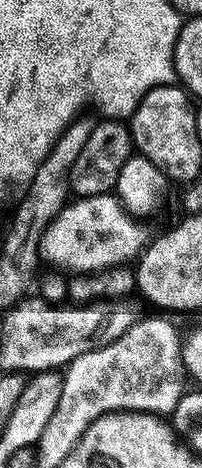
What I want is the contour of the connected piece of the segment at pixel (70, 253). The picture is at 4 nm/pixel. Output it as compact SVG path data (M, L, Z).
M115 193L99 194L69 201L54 216L40 241L40 257L56 272L68 276L96 275L123 267L136 260L150 241L150 233L141 219L120 202Z

